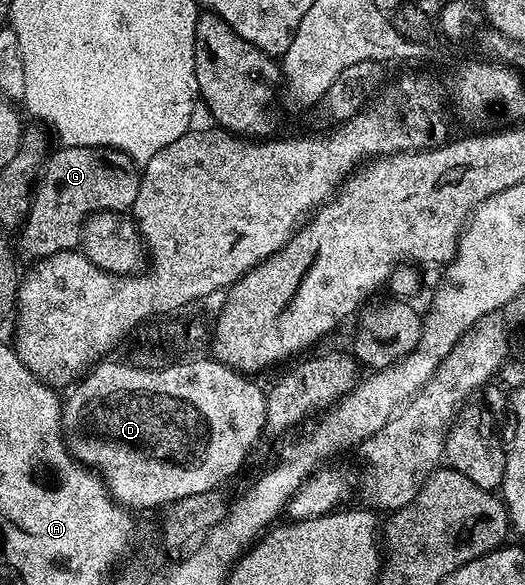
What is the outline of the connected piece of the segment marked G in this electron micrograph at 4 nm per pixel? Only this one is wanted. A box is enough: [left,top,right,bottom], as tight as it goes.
[18,146,140,264]

